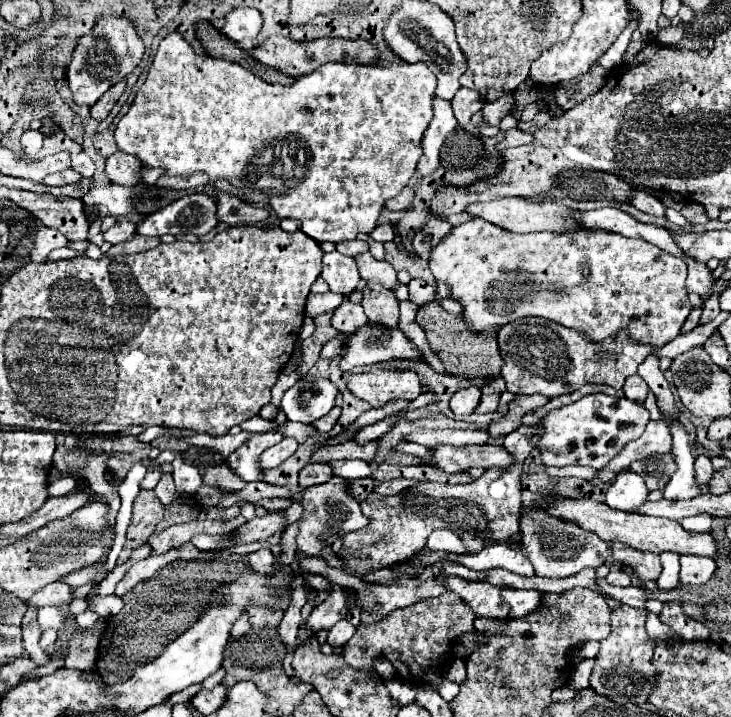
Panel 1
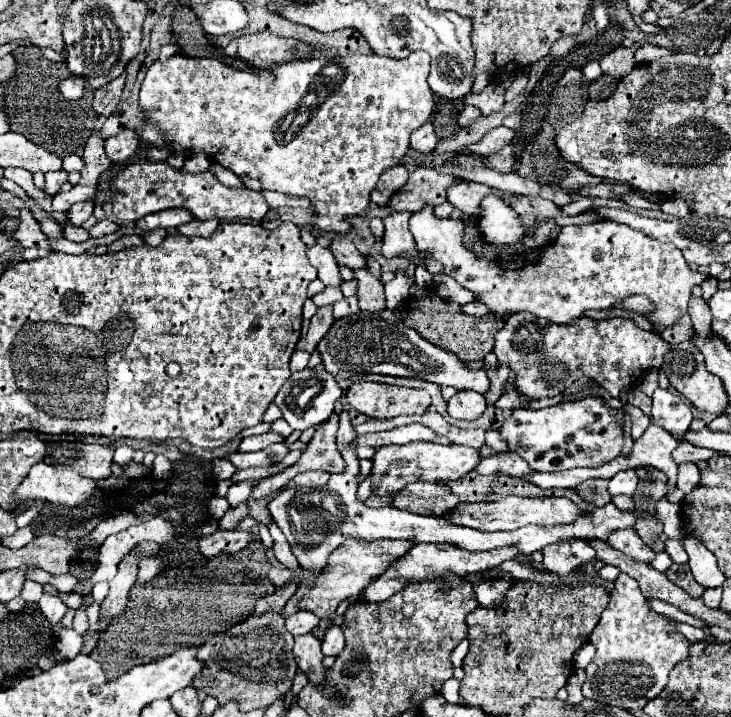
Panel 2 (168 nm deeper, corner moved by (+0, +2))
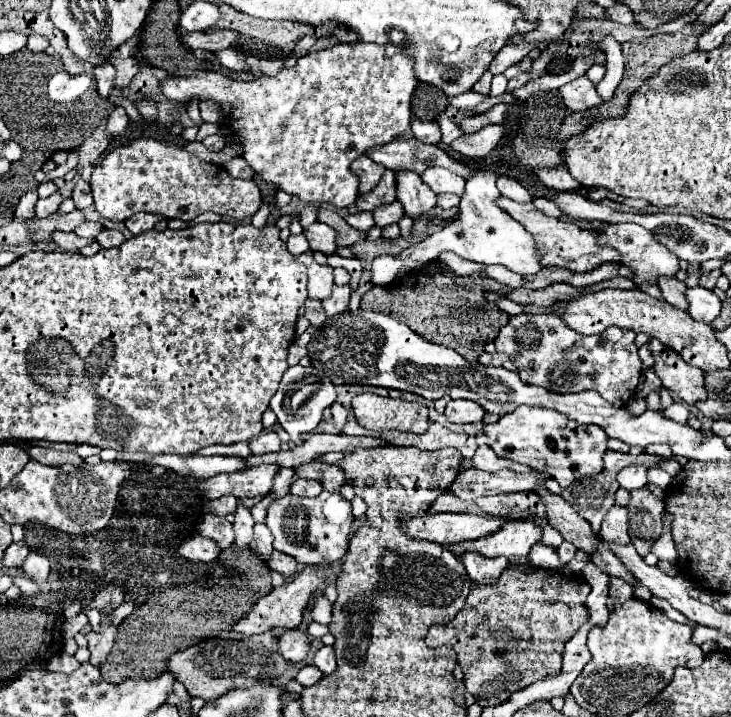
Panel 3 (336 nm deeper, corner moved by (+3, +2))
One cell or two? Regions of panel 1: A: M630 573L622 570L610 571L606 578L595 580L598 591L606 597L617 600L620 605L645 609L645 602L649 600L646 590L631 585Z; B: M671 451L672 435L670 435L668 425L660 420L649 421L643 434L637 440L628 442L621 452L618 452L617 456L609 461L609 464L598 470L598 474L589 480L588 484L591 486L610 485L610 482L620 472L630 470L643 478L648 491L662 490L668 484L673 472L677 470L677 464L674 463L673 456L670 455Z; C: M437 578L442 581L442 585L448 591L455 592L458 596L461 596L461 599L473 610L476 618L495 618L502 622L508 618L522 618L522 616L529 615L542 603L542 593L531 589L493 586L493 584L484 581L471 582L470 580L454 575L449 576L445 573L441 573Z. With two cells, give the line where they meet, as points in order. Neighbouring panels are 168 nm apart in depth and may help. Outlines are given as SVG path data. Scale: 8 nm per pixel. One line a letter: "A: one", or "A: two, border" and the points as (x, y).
A: two, border (605, 579), (611, 584), (631, 586)
B: two, border (669, 455), (653, 454), (647, 458), (637, 459), (629, 466), (629, 469)
C: two, border (502, 587), (500, 597), (508, 606), (508, 617)

